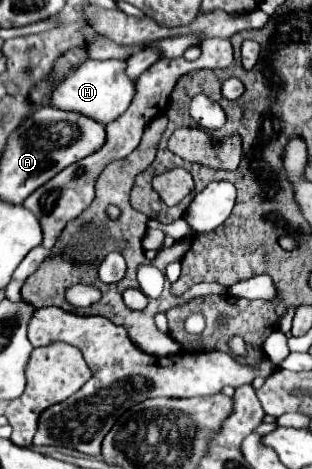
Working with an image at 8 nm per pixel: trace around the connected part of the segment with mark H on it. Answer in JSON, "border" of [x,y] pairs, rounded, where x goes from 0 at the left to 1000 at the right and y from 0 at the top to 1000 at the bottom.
{"border":[[[282,126],[173,190],[167,224],[179,232],[244,237],[276,249],[301,249],[308,258],[327,258],[340,267],[410,232],[410,224],[429,207],[429,190],[436,190],[436,173],[404,164],[404,130]]]}

